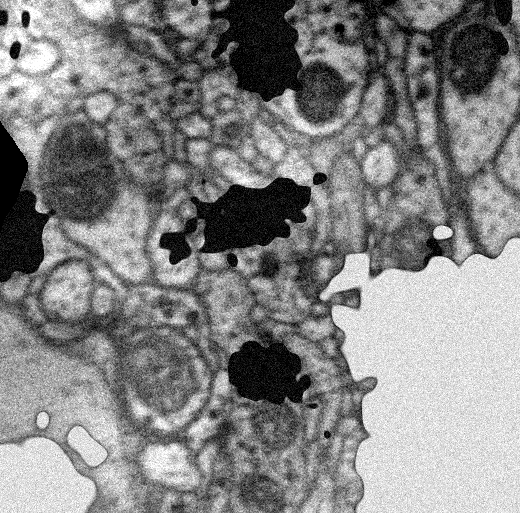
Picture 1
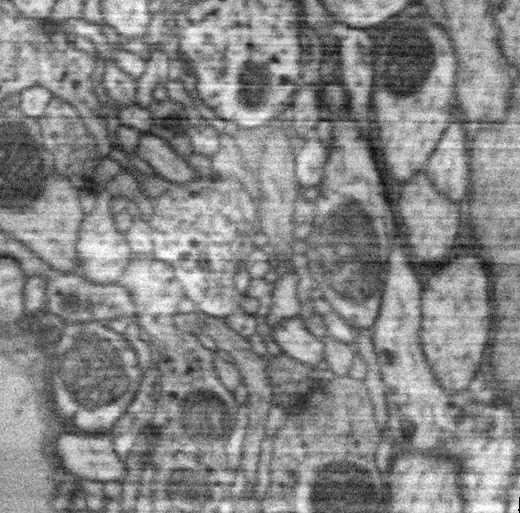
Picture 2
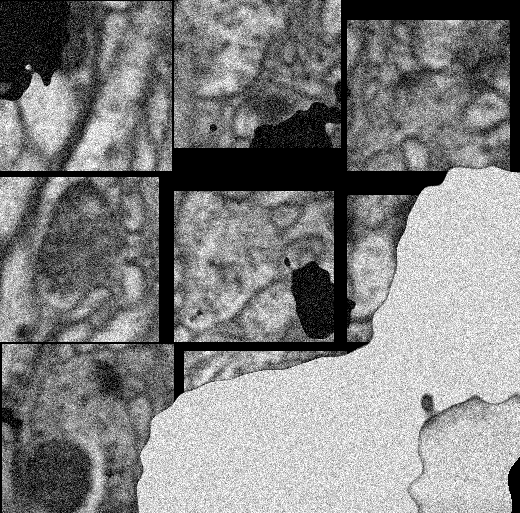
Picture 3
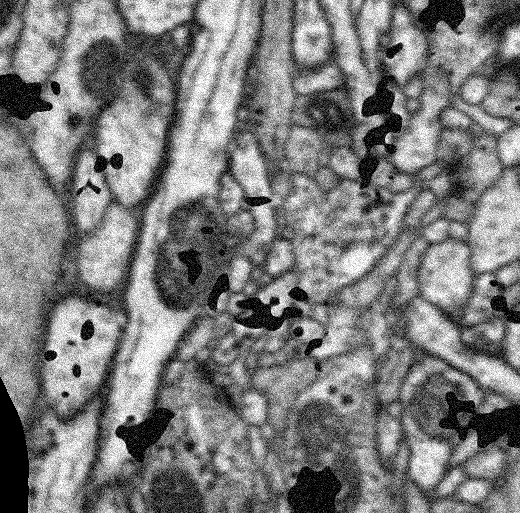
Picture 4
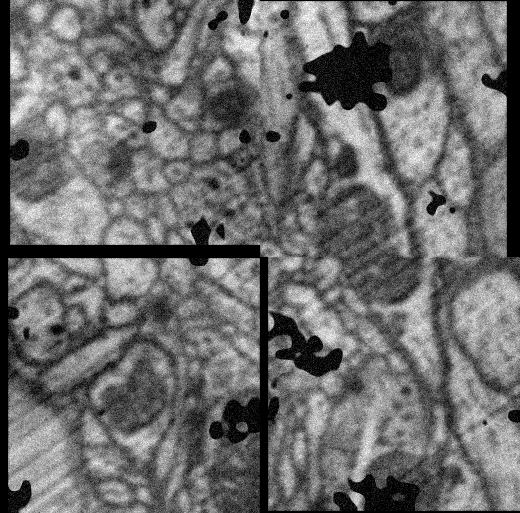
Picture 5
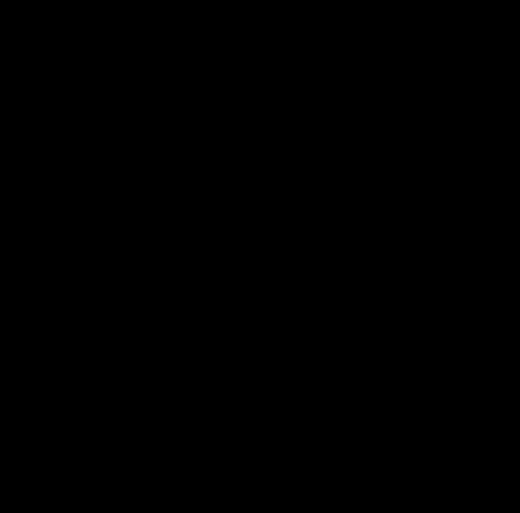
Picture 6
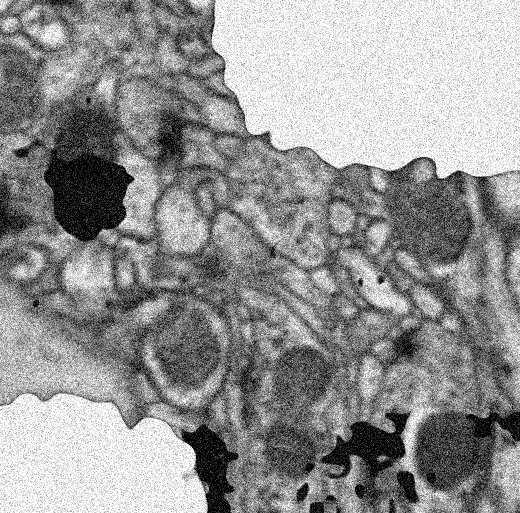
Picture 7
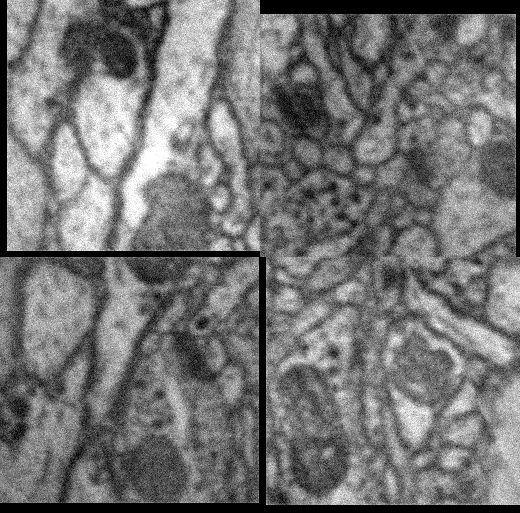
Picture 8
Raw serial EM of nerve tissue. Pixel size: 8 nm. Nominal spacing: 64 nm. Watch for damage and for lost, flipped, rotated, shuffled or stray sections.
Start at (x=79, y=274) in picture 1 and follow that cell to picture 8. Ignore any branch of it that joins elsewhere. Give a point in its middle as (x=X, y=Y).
(x=514, y=305)

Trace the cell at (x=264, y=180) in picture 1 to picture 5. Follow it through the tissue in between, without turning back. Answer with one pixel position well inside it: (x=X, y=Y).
(x=164, y=139)

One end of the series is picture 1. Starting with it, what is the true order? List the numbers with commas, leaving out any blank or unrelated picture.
1, 2, 3, 7, 5, 8, 4

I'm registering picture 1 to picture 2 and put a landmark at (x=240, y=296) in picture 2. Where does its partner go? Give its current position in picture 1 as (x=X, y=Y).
(x=308, y=303)

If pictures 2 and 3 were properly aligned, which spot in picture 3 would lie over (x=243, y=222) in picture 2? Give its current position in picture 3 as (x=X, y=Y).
(x=188, y=238)

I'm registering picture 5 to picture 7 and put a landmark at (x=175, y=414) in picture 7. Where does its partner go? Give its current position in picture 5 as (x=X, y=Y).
(x=122, y=453)

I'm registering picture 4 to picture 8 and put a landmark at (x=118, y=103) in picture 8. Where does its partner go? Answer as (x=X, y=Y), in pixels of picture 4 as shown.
(x=142, y=123)

